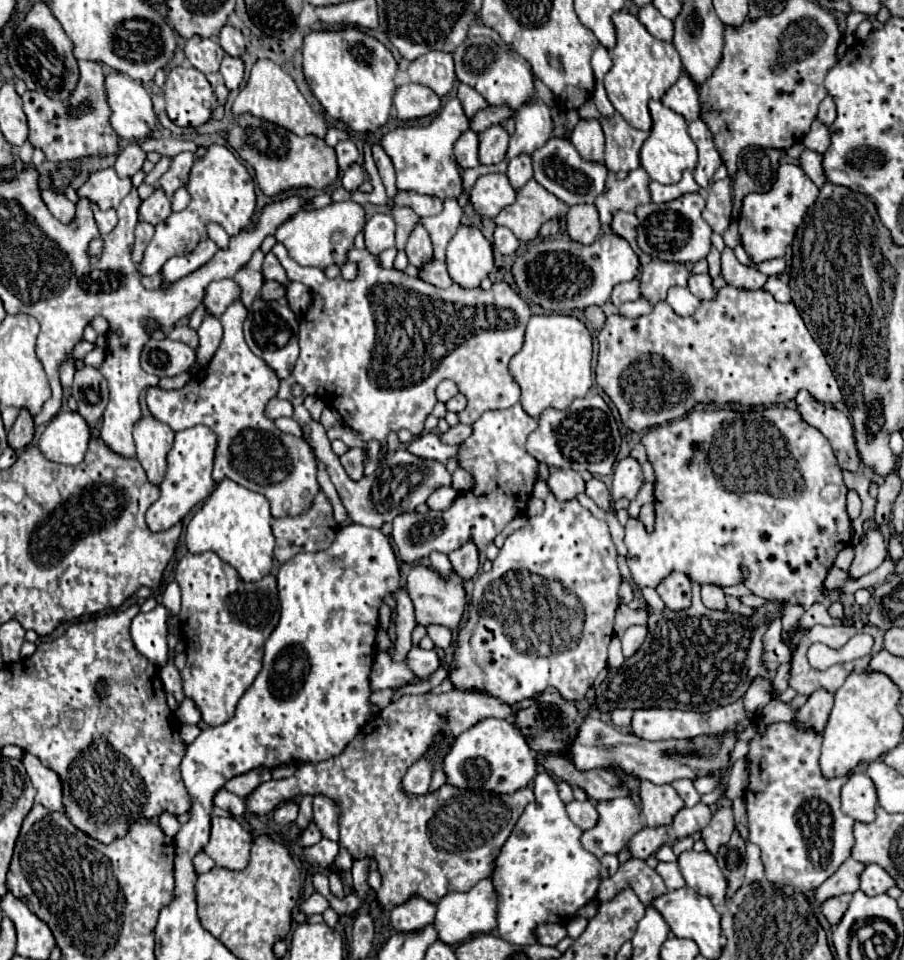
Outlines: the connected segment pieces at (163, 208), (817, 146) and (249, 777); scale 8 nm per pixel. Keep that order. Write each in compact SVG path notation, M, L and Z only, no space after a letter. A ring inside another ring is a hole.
M158 187L158 189L140 205L140 211L138 211L138 213L140 213L140 221L158 225L158 223L162 223L164 219L170 217L172 205L170 205L170 199L164 195L164 191Z
M816 119L812 123L812 129L810 133L802 139L802 143L806 145L806 149L812 149L812 151L818 151L818 153L824 153L830 145L830 127L826 123L822 123L820 119Z
M258 767L258 769L252 769L252 771L244 773L244 775L236 775L236 777L226 781L226 789L230 789L232 793L236 793L238 797L244 799L248 793L252 793L262 783L262 779L264 781L272 779L272 771L266 769L266 767L264 769Z

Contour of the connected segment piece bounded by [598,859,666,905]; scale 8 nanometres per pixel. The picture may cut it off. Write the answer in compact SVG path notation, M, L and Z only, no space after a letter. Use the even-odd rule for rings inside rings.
M630 859L614 873L614 877L608 877L600 883L598 901L604 903L612 899L626 885L634 889L634 893L644 905L648 905L654 897L666 893L666 885L662 877L656 873L656 869L652 869L644 859Z

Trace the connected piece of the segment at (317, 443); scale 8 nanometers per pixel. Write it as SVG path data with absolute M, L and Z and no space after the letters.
M304 405L294 407L294 415L292 419L304 429L304 439L310 443L310 447L314 449L318 461L326 467L330 481L334 483L346 511L350 513L354 523L366 525L366 527L382 527L382 523L392 521L396 515L400 513L410 513L414 511L420 503L426 503L426 499L430 497L432 491L436 491L442 485L450 485L450 473L446 469L446 465L442 465L440 461L430 461L430 459L422 459L416 457L412 453L408 453L406 449L398 449L390 455L386 455L380 475L368 475L362 477L360 481L352 481L346 471L340 465L338 455L330 449L330 441L326 437L326 429L314 421L308 413L308 409Z

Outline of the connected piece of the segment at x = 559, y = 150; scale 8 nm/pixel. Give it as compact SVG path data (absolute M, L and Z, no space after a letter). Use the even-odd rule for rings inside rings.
M552 137L546 141L544 147L536 149L532 153L534 163L534 179L554 193L558 199L562 199L566 205L578 205L578 203L594 203L594 199L604 191L604 183L608 179L608 169L604 163L586 161L580 157L576 147L568 139L556 139Z

